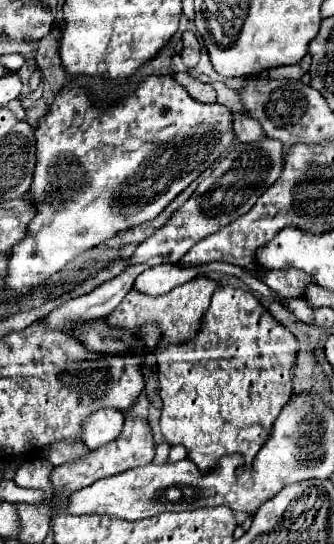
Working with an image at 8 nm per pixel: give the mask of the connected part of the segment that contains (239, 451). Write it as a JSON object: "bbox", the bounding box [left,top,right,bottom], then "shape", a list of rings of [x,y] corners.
{"bbox":[154,285,296,475],"shape":[[[230,285],[218,289],[196,339],[186,343],[158,345],[154,351],[160,373],[160,397],[164,403],[160,427],[168,445],[184,445],[188,459],[200,469],[200,473],[210,473],[214,467],[218,467],[218,461],[228,455],[244,457],[244,465],[236,469],[238,475],[250,471],[256,453],[270,439],[274,421],[290,403],[290,367],[296,351],[296,337],[268,315],[252,293],[234,289]]]}

